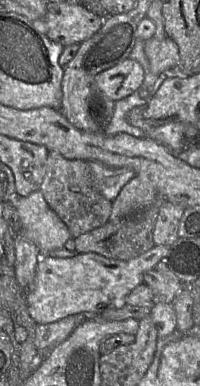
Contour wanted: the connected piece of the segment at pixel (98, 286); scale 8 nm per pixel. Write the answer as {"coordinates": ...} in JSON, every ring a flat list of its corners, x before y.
{"coordinates":[[155,245,129,260,114,260,97,253,81,253,70,258,42,255,35,279,27,292,27,305,37,324,49,324,75,314,99,314,126,305,127,295,143,283,144,274,168,255,170,246]]}

